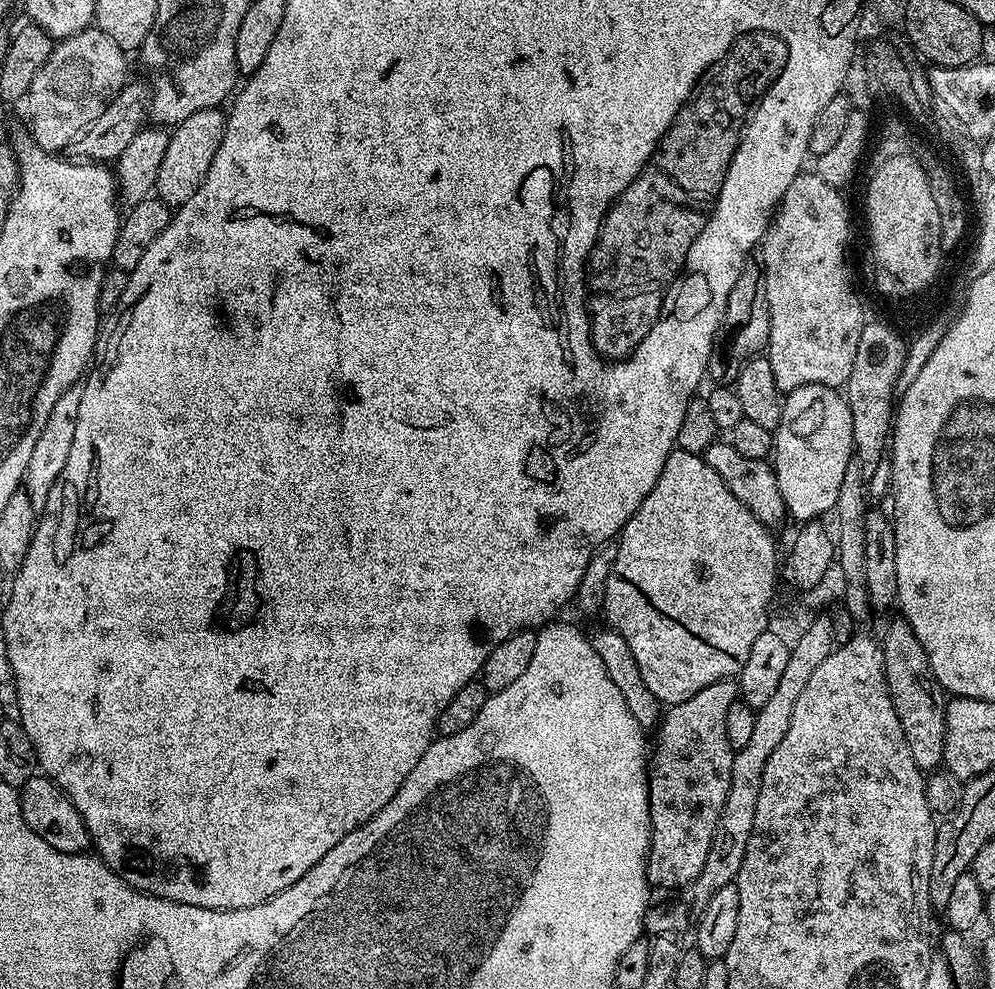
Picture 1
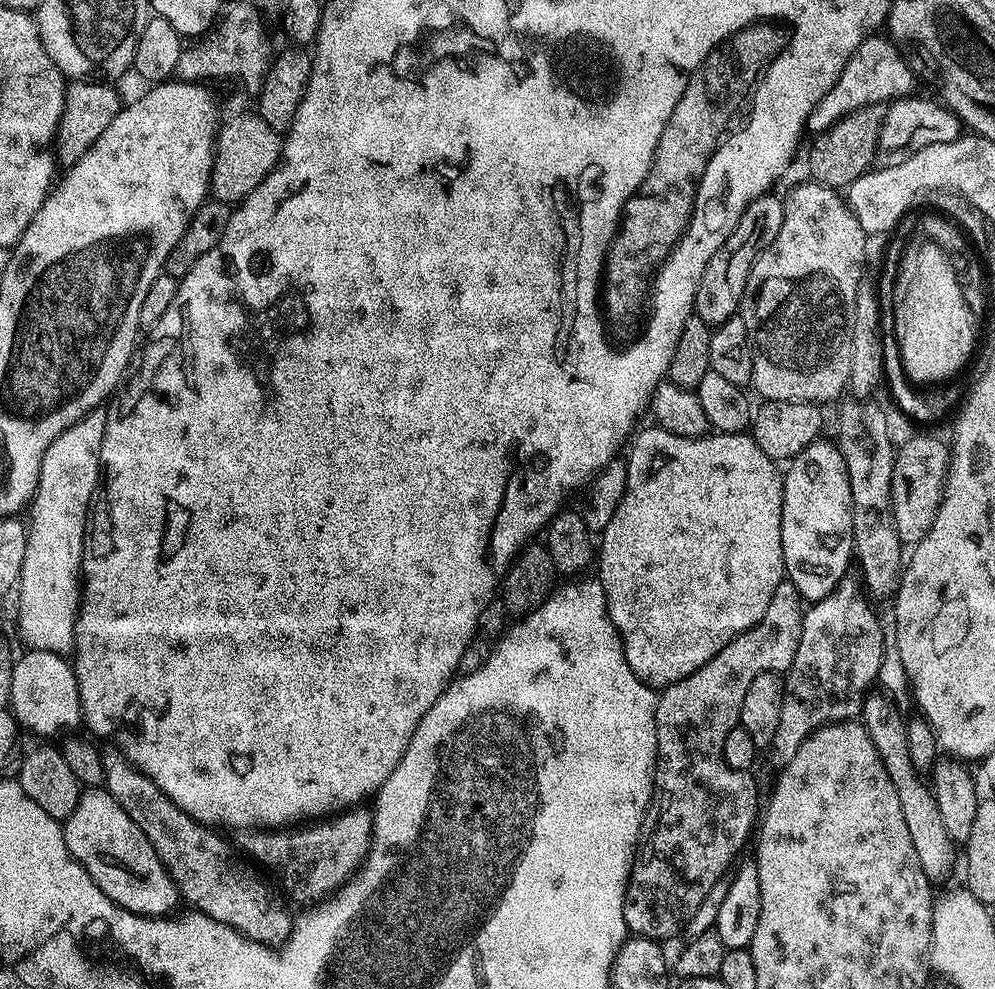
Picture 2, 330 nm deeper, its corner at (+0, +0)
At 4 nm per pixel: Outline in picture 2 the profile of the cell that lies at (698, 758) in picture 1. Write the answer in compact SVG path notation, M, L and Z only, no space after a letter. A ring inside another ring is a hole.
M786 578L781 580L774 589L774 598L770 598L770 606L766 606L766 614L753 628L722 646L722 650L718 650L706 666L698 666L694 674L674 682L659 693L656 702L655 791L644 815L640 843L632 861L632 875L624 892L624 921L632 936L664 942L679 928L681 931L694 910L702 906L702 898L710 894L710 886L714 886L714 882L718 882L718 878L733 867L732 859L743 848L751 830L753 833L758 818L756 780L751 771L743 772L726 766L722 745L726 743L726 734L739 725L742 698L746 698L750 682L763 672L787 673L794 662L798 638L802 638L805 607L800 591Z

